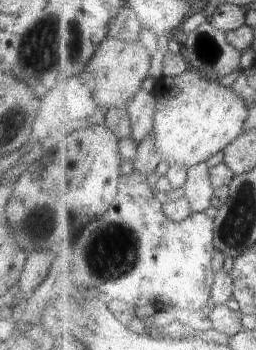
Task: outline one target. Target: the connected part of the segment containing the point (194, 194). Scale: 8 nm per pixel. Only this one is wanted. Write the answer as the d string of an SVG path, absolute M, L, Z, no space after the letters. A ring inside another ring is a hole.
M206 161L189 168L184 193L190 200L194 212L207 211L215 197L215 188L212 183L212 168Z

